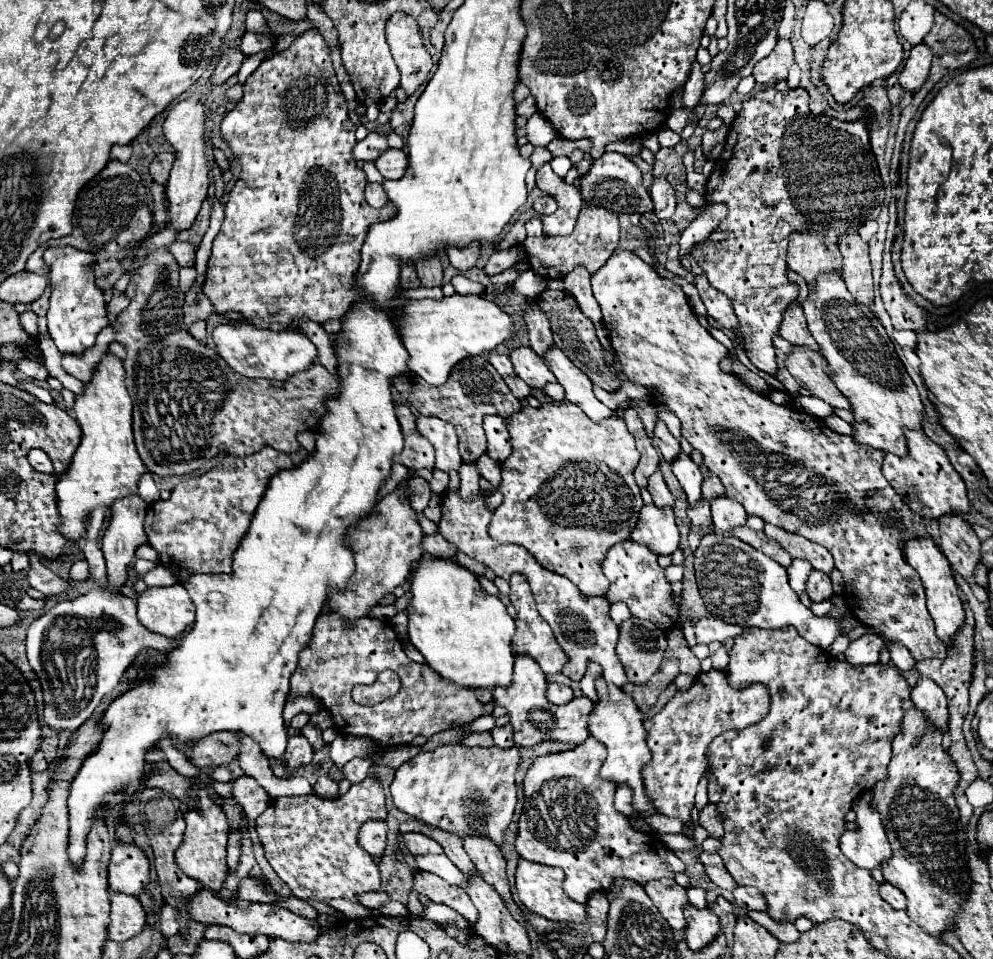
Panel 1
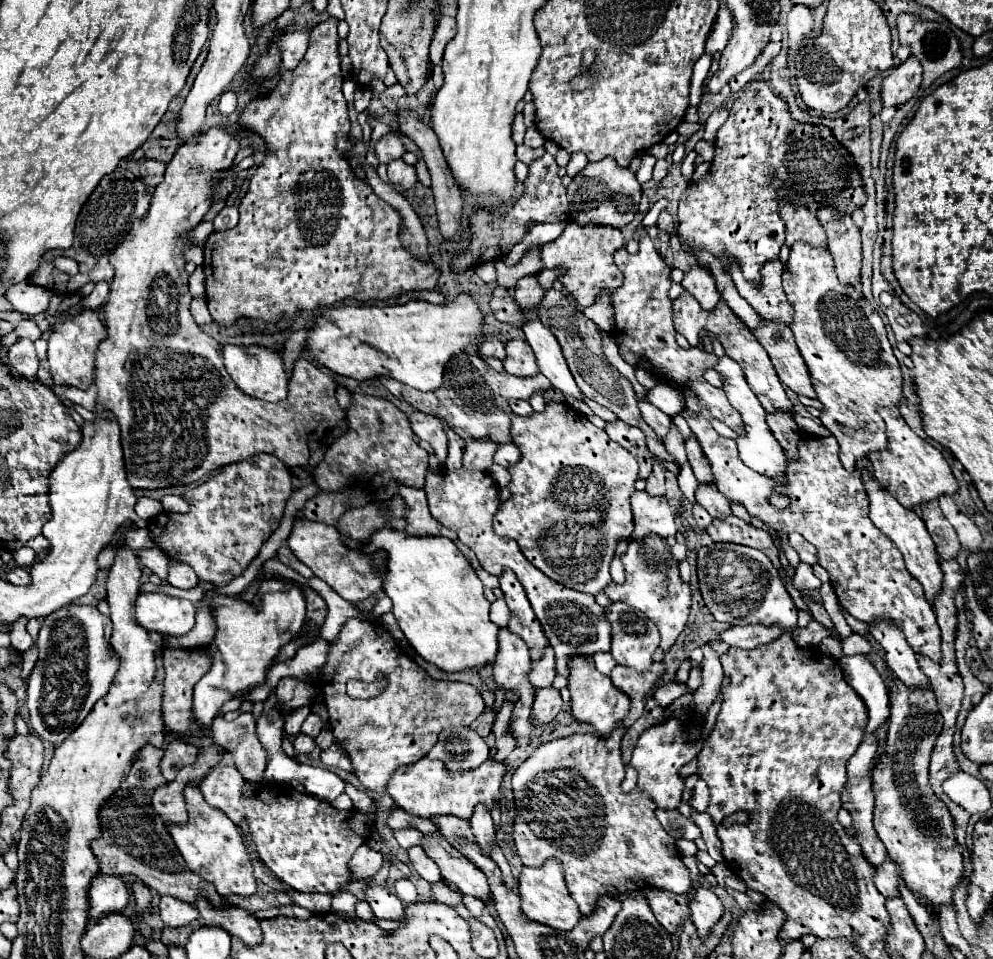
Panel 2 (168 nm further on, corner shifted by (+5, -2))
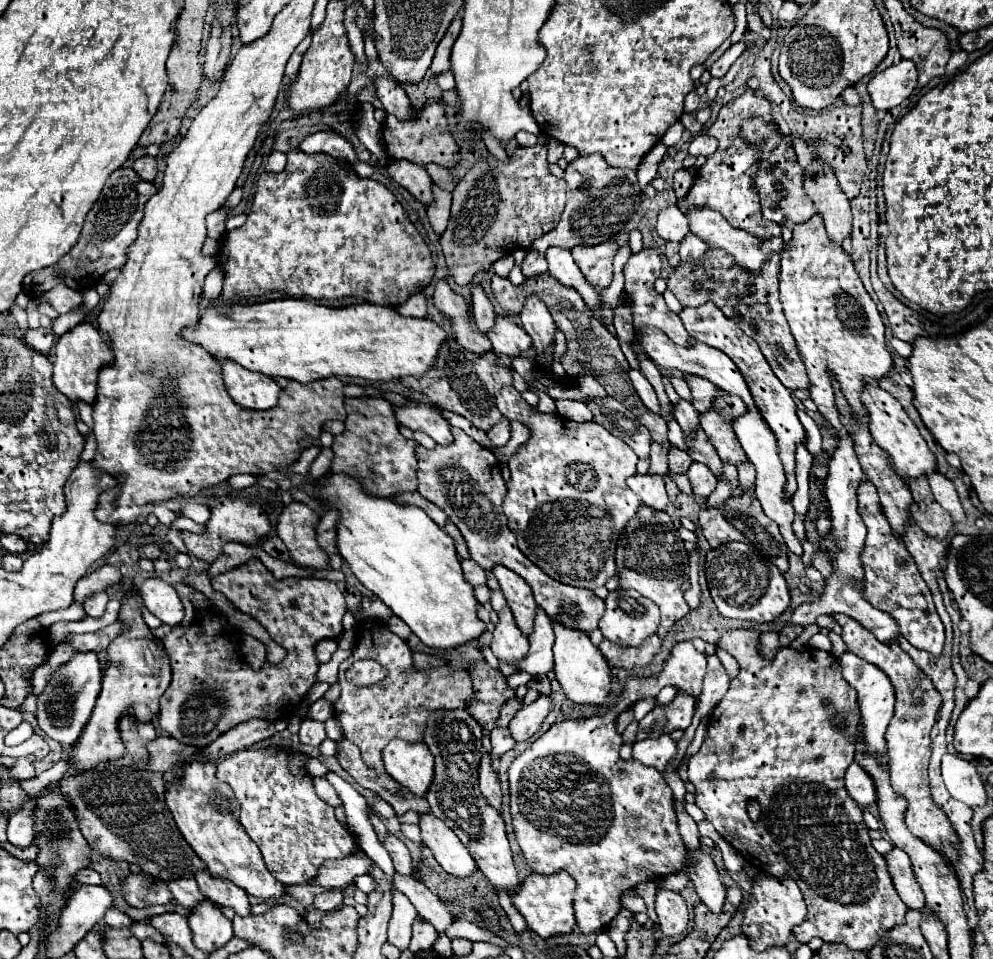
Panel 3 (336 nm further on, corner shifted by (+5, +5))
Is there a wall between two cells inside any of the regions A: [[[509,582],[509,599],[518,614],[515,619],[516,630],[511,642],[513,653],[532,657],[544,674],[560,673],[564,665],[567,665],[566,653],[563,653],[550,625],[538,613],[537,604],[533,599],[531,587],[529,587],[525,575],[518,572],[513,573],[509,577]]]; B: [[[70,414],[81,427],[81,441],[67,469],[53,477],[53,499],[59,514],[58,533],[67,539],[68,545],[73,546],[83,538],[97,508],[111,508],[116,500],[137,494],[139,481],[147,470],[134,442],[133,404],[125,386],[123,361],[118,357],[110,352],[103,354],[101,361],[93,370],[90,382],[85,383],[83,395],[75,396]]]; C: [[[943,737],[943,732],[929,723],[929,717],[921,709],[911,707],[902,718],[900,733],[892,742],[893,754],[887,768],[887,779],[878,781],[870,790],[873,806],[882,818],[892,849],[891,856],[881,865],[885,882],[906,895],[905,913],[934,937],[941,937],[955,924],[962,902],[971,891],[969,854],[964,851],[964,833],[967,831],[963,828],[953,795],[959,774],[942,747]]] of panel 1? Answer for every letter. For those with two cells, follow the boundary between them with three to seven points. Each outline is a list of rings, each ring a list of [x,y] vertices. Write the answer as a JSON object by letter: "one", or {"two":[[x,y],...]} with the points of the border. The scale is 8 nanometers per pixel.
{"A":"one","B":"one","C":"one"}

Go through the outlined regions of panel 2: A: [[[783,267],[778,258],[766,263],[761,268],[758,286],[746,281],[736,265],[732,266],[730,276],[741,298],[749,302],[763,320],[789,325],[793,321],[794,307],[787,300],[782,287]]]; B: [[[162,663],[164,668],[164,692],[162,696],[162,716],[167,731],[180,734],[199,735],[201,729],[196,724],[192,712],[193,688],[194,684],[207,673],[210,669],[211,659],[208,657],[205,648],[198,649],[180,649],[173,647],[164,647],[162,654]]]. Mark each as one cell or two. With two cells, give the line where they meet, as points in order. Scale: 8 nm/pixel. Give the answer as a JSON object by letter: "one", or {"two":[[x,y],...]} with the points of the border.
{"A":"one","B":"one"}

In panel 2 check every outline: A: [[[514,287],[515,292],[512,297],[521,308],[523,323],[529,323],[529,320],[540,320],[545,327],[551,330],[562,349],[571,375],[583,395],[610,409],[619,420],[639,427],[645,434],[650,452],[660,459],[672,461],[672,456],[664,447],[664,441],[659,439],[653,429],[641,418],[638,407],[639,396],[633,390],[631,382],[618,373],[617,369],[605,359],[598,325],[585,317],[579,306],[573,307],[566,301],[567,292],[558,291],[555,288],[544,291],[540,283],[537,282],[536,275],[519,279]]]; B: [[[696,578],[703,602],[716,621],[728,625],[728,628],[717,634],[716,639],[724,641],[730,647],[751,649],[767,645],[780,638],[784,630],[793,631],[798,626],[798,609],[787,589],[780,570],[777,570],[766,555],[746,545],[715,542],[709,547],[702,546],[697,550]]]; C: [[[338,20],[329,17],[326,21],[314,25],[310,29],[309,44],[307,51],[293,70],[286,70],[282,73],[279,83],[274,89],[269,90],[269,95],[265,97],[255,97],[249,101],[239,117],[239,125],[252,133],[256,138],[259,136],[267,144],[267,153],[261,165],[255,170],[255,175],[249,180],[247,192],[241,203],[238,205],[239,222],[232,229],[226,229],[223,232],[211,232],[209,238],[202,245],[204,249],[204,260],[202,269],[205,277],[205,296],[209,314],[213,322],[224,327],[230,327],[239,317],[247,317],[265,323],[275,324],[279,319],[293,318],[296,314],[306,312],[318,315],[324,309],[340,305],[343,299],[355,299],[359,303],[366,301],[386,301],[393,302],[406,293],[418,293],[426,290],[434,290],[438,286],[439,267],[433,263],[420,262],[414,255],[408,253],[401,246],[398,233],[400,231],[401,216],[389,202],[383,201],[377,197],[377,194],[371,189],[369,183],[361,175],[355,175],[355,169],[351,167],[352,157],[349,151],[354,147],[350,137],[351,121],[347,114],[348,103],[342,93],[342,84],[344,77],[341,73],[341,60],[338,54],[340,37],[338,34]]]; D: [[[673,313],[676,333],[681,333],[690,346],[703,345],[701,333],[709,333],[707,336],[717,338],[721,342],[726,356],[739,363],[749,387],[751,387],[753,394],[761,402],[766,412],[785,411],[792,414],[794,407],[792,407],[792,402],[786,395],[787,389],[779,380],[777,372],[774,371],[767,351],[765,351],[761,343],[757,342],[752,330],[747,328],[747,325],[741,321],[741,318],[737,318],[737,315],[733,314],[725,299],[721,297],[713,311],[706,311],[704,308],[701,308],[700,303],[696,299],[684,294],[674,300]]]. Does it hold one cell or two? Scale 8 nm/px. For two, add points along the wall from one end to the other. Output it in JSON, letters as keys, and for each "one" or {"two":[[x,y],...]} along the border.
{"A":{"two":[[545,291],[537,306],[538,319]]},"B":{"two":[[728,626],[732,624],[758,623],[766,626],[776,624],[784,629]]},"C":"one","D":"one"}

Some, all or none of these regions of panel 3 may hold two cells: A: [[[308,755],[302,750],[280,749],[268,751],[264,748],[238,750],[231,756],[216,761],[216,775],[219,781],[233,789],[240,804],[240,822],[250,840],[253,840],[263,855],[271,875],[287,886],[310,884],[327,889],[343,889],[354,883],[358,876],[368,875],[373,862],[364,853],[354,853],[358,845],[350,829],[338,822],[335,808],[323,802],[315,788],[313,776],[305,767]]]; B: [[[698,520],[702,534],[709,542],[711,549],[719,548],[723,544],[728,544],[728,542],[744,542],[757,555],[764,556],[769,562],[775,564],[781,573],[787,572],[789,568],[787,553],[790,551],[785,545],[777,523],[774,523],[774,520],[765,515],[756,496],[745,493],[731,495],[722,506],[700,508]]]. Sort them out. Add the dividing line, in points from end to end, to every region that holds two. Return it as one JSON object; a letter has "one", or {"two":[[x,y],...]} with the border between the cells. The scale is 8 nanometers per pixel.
{"A":{"two":[[354,853],[326,860],[308,882]]},"B":"one"}

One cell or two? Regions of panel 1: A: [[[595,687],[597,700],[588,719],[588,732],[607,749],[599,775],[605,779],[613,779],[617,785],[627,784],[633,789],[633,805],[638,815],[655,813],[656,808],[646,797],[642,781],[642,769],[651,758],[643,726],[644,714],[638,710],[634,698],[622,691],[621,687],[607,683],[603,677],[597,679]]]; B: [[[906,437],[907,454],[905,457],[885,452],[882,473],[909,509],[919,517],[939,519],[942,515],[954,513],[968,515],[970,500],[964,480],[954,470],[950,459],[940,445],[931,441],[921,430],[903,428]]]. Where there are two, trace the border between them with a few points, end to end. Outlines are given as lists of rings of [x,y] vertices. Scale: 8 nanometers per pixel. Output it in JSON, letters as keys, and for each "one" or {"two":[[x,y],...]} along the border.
{"A":"one","B":"one"}

